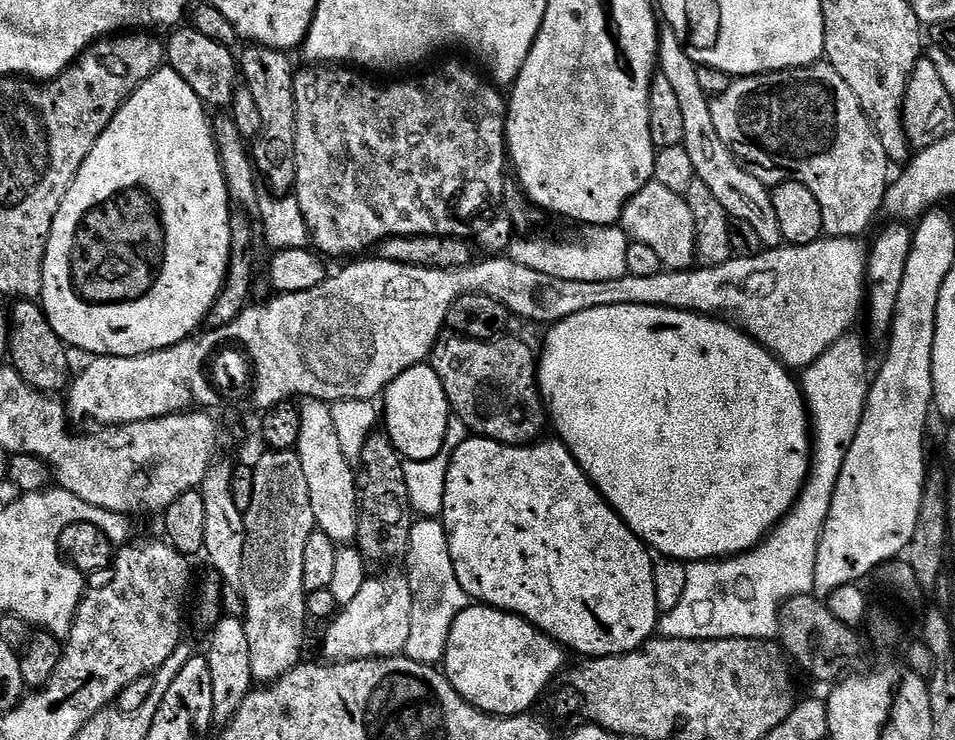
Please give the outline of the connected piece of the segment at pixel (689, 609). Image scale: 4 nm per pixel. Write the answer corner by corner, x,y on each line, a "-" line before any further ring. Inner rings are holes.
851,332
844,335
800,376
801,392
812,429
812,467
808,480
788,515
749,552
739,556
697,560
688,564
686,594
672,612
659,617
658,632
669,640
770,640
780,630
780,607
795,596
807,596
814,586
818,542
830,514
838,476
857,434
870,383
866,348

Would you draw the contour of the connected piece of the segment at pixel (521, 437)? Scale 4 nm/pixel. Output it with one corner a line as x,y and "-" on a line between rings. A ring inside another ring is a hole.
444,334
441,335
440,339
436,341
436,345
432,348
430,363
446,390
446,398
448,399
451,415
455,419
461,420
468,427
469,433
472,436
484,436
488,440
493,440
499,444
509,444
510,446
522,446
525,448
527,444
537,443
545,435
544,420
546,424
546,405
544,397
540,394
540,386
538,383
538,356
535,351
532,353
532,348
526,341
515,340
512,334
505,335
499,340
472,340
469,336

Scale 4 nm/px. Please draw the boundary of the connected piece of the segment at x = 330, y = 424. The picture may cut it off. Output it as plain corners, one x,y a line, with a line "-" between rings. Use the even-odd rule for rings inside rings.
305,399
299,409
302,430
294,450
300,455
302,470
306,473
306,486
310,486
310,506
314,506
317,529
327,534
338,546
351,545
358,534
360,513
353,461
348,460
342,452
338,430
334,430
334,414
325,401

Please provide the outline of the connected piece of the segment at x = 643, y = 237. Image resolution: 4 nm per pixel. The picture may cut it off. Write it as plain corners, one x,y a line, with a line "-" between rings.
655,182
646,185
624,205
622,227
635,243
652,247
658,253
658,258
662,258
665,269
693,267
696,260
694,214
681,193
666,190
666,186

